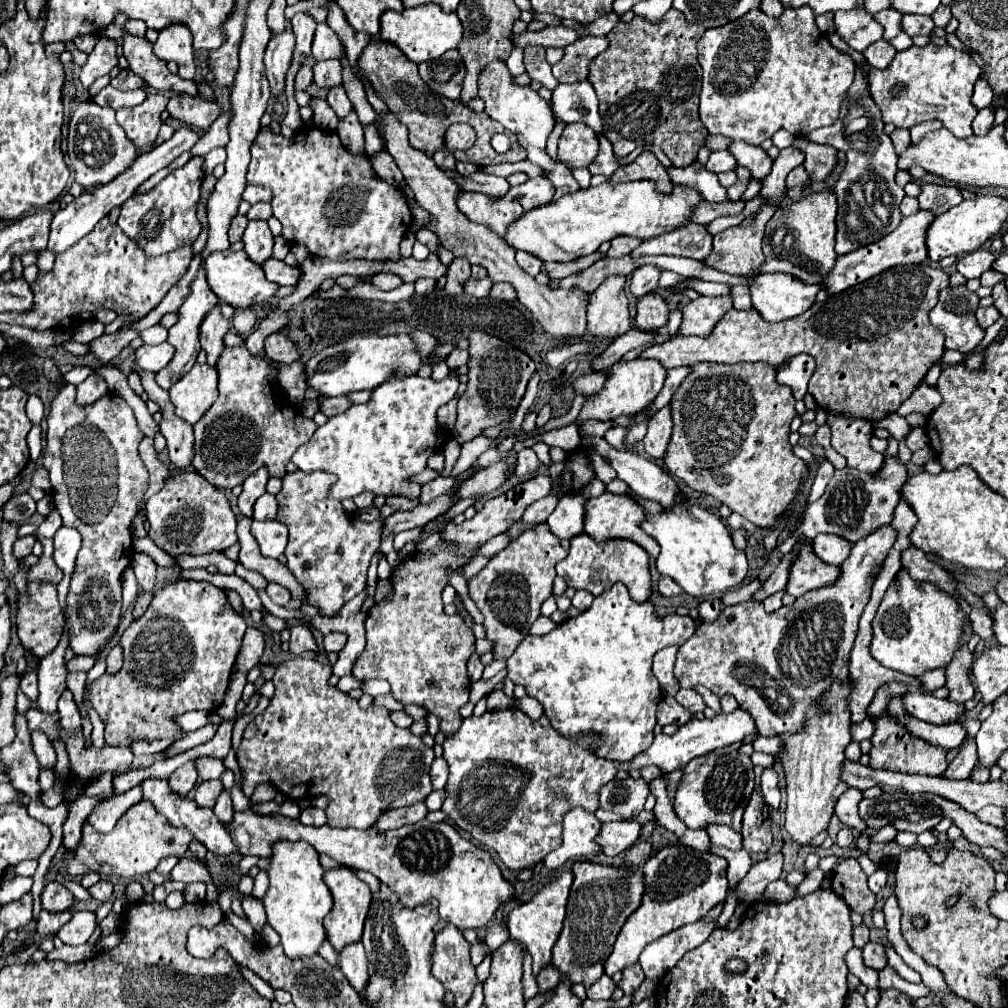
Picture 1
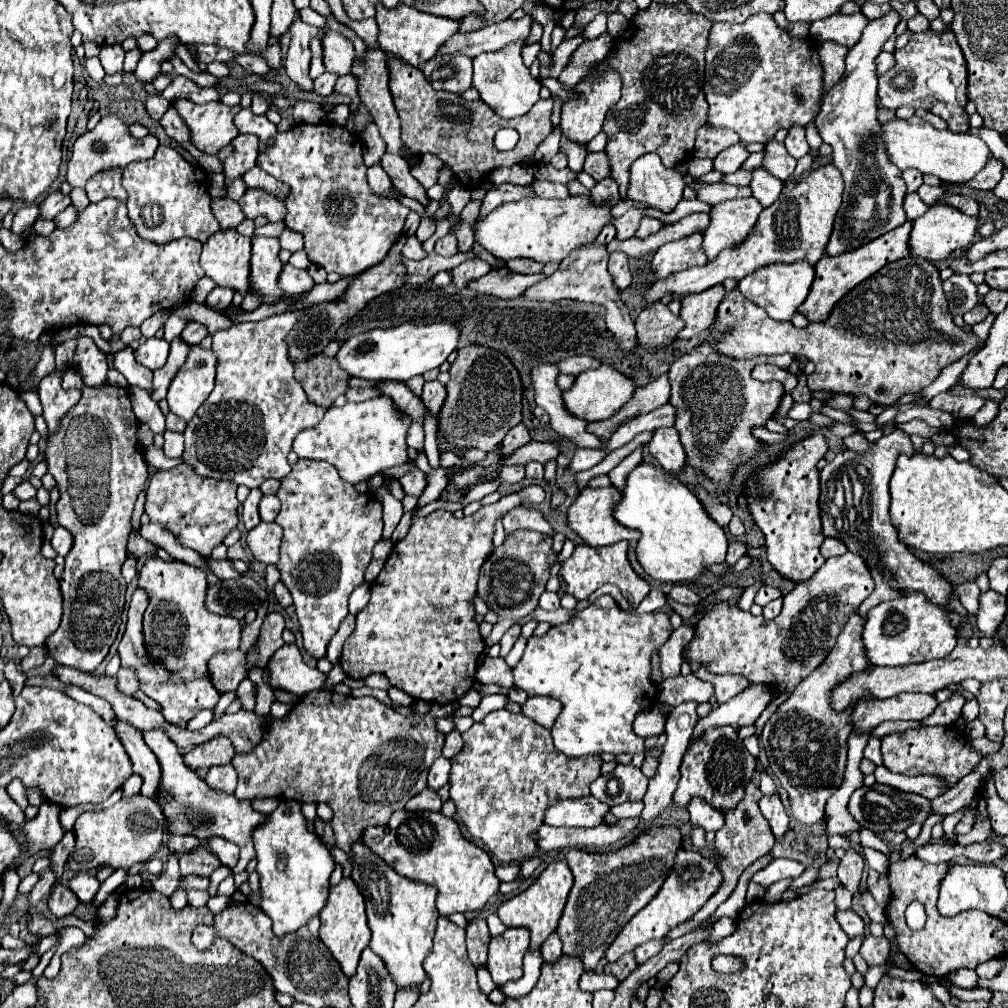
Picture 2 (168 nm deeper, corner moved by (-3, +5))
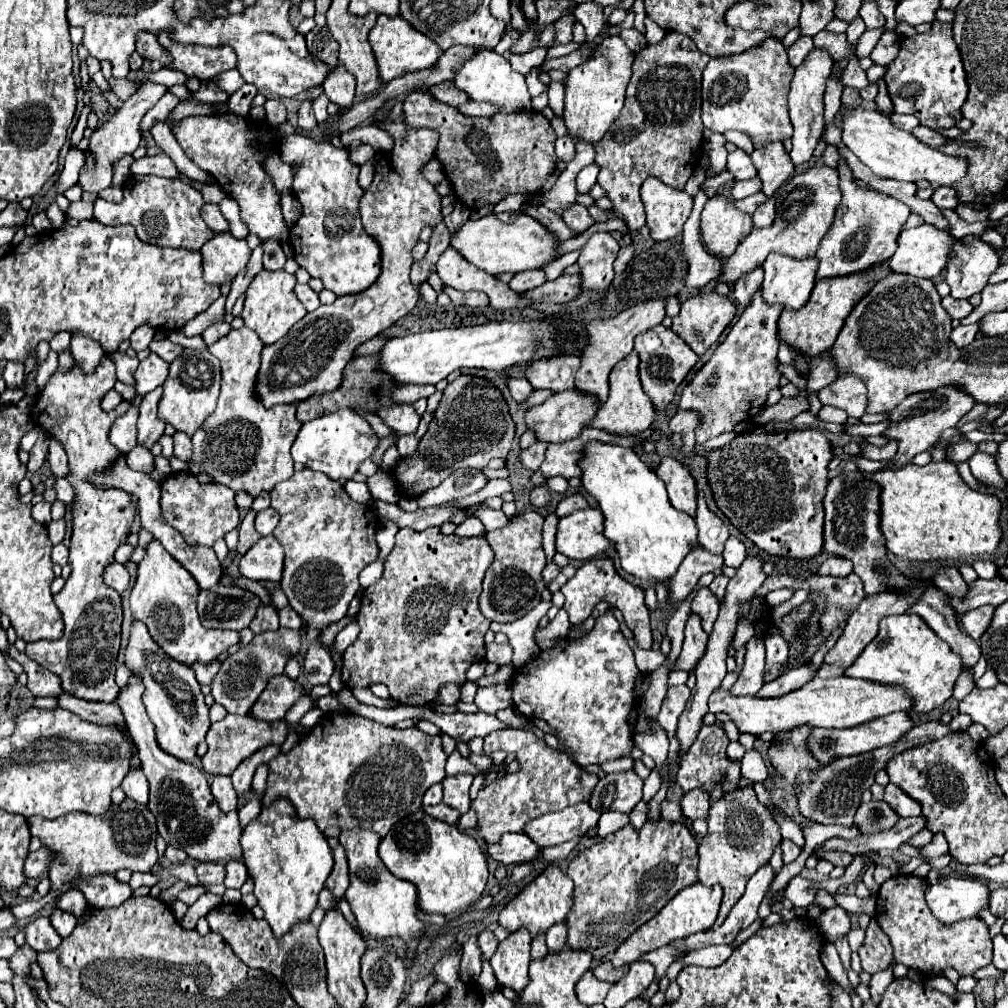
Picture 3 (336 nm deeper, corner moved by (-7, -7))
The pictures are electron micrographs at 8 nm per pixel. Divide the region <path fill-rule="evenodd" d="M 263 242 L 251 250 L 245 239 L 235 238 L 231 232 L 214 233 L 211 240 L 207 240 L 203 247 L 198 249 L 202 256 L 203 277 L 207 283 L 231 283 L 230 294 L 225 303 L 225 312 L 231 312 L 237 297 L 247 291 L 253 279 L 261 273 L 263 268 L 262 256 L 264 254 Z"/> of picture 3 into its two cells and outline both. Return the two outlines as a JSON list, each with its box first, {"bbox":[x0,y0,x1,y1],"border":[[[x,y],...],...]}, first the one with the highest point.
[{"bbox":[198,232,251,284],"border":[[[231,232],[214,233],[211,240],[207,240],[203,247],[198,249],[202,256],[203,277],[207,283],[225,284],[232,282],[239,271],[245,268],[251,257],[251,248],[245,239],[235,238]]]},{"bbox":[225,242,264,312],"border":[[[263,242],[251,251],[250,260],[248,260],[245,268],[239,271],[235,279],[232,280],[230,294],[228,294],[227,302],[225,303],[225,312],[231,312],[237,297],[247,291],[247,287],[251,285],[253,279],[261,273],[263,268],[262,256],[264,254]]]}]

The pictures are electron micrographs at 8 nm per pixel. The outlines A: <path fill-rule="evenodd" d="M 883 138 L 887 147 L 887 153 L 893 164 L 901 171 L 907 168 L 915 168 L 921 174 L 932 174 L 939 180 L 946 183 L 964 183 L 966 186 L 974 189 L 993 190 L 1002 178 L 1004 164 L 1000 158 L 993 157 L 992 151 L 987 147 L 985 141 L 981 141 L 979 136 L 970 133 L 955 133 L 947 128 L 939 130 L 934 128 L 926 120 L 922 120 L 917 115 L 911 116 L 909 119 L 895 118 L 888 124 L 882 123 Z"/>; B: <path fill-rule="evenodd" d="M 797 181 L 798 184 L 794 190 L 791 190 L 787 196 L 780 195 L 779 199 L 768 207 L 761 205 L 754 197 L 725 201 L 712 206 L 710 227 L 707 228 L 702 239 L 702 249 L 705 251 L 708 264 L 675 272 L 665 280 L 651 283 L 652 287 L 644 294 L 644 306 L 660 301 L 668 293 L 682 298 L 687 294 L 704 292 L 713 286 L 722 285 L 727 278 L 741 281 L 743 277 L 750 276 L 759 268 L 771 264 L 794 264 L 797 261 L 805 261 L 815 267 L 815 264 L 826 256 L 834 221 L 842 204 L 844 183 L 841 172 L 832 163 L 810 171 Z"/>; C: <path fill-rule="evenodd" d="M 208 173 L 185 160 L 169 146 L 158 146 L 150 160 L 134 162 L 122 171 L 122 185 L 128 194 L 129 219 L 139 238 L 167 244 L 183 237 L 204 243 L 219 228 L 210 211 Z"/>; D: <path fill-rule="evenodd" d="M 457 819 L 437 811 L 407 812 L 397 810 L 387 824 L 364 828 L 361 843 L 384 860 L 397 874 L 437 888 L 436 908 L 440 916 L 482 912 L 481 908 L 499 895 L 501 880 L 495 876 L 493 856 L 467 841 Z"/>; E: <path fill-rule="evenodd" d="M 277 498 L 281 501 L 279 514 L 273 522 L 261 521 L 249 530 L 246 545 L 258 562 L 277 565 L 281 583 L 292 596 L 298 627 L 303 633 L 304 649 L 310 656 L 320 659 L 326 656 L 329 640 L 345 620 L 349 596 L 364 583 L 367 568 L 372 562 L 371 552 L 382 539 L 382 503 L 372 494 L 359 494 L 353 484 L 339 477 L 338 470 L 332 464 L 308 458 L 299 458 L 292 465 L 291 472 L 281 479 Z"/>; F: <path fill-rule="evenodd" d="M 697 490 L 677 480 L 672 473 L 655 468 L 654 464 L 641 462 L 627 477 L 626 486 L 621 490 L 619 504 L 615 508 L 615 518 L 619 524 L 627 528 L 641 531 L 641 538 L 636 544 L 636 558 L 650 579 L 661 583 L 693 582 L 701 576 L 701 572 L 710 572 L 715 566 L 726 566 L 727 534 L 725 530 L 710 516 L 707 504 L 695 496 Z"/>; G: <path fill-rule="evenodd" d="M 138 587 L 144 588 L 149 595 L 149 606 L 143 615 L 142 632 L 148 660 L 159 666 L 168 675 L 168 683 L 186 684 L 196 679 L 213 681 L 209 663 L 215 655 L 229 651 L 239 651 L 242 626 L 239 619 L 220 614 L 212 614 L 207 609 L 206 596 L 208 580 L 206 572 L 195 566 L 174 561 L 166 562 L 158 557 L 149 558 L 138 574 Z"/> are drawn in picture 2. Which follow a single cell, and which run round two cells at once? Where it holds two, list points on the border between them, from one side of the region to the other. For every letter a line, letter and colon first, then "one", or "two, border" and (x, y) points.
A: two, border (993, 157), (980, 172), (964, 183)
B: two, border (764, 207), (754, 224), (753, 230), (744, 242), (734, 247), (727, 247), (708, 262)
C: one
D: one
E: two, border (274, 520), (282, 530), (279, 557), (276, 563)
F: one
G: one

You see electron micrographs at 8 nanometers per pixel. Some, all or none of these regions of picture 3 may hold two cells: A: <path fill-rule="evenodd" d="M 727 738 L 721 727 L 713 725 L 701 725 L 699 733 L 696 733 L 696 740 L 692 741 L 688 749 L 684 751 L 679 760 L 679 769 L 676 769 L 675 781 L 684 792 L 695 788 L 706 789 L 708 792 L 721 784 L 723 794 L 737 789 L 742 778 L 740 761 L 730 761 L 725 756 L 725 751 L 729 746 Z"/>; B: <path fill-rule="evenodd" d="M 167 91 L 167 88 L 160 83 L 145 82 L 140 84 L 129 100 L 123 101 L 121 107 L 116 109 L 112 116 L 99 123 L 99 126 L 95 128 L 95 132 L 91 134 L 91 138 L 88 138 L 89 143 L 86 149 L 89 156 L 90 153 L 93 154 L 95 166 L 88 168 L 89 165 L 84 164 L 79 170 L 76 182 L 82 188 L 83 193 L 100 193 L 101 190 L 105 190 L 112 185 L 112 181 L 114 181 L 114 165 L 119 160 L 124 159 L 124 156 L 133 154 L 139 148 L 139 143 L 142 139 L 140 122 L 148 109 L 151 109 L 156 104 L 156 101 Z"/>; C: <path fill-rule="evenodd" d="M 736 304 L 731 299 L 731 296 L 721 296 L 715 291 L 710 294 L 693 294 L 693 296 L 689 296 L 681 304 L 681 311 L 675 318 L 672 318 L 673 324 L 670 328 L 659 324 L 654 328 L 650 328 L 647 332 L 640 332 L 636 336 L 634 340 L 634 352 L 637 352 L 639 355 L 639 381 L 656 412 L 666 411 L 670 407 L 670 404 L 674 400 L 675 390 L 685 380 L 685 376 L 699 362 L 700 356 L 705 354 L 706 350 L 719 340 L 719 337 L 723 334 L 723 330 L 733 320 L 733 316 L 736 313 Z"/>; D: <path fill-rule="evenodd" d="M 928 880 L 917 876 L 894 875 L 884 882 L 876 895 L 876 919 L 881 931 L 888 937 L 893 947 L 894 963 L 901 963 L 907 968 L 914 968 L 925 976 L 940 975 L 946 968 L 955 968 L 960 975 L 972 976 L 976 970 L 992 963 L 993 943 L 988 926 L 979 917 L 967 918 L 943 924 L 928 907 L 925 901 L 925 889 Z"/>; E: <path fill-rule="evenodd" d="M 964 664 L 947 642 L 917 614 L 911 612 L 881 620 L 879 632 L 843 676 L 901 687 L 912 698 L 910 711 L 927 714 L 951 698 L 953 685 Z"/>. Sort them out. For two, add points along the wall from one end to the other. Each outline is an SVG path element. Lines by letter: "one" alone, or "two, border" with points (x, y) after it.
A: one
B: one
C: two, border (670, 328), (685, 342), (699, 356)
D: one
E: one

